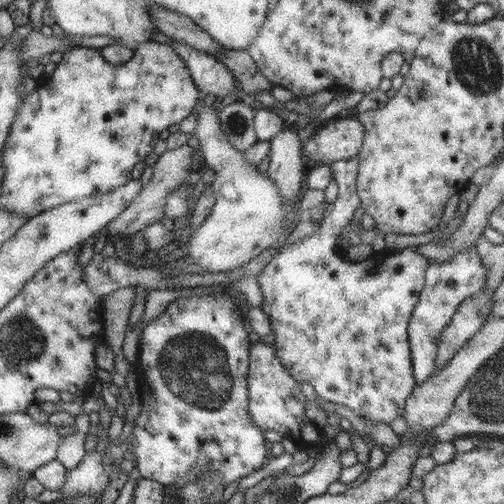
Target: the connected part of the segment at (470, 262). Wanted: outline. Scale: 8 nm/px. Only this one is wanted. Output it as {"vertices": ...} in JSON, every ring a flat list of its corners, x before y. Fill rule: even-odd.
{"vertices":[[475,246,465,248,462,252,444,263,428,260,425,285,418,304,409,319,409,341,412,357,412,370,418,385,423,383,433,372,438,354,438,343,444,327,457,312,460,303,479,293,487,284,487,274]]}

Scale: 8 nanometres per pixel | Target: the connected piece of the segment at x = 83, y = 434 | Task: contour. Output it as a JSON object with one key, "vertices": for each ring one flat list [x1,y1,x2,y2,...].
{"vertices":[[82,412,75,418,76,429,74,429,74,433,63,436,63,443,57,448,56,460,67,471,76,468,86,457,84,442,89,434,90,425,90,415]]}

